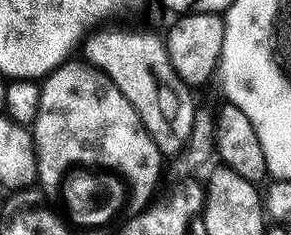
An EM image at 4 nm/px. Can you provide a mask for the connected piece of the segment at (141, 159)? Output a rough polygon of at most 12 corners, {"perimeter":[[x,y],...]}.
{"perimeter":[[85,62],[41,81],[37,187],[71,168],[155,199],[162,151],[132,102]]}

